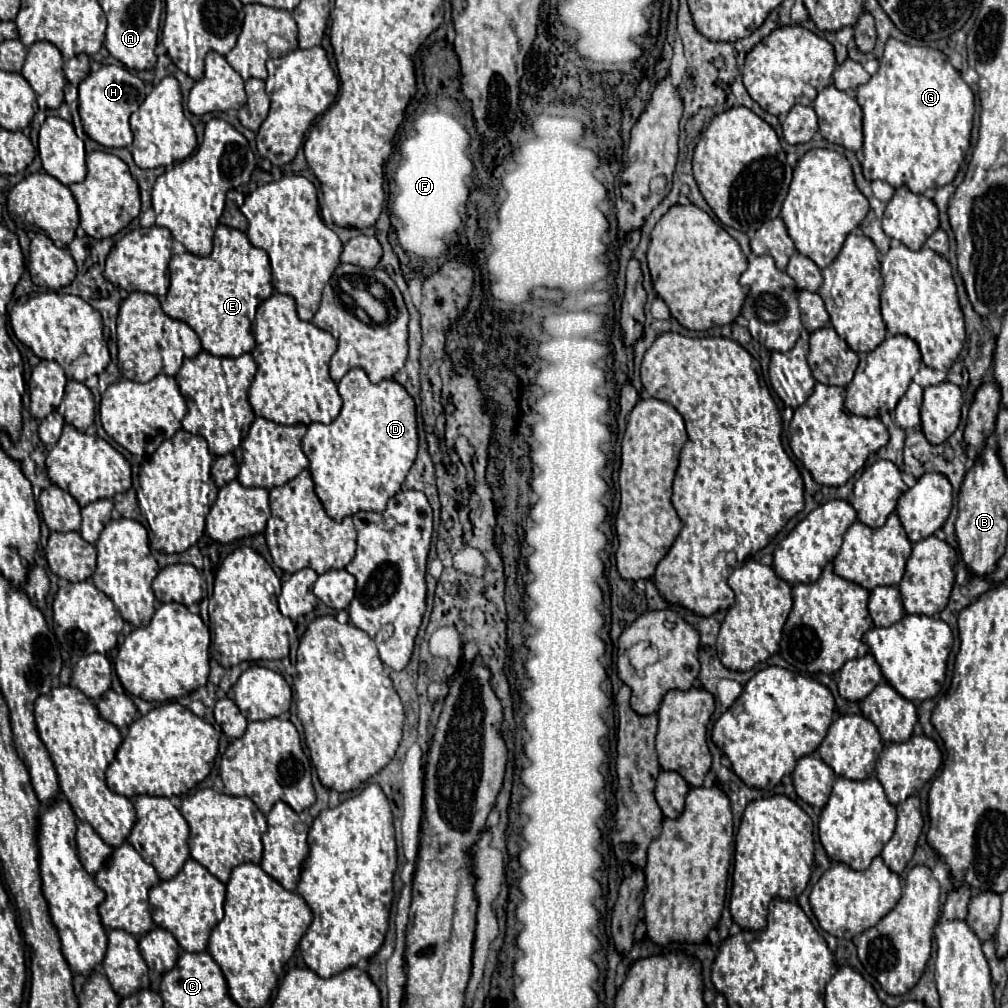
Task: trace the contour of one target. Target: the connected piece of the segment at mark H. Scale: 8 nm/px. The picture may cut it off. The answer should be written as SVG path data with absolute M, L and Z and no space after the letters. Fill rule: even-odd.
M114 64L100 66L96 72L90 72L88 78L82 80L78 86L78 104L80 104L78 110L84 132L106 148L130 146L132 138L130 138L128 118L144 98L146 98L146 88L138 76L130 74L122 66L114 66Z

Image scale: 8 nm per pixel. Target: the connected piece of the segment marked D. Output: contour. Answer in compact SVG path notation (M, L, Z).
M352 368L338 382L338 392L342 396L342 410L338 418L330 424L308 426L308 432L302 440L304 454L310 460L310 472L316 484L316 494L330 518L340 522L346 516L352 516L360 510L382 512L386 502L402 488L406 474L418 452L418 432L416 432L416 404L412 396L396 380L386 378L378 384L372 384L362 368Z

